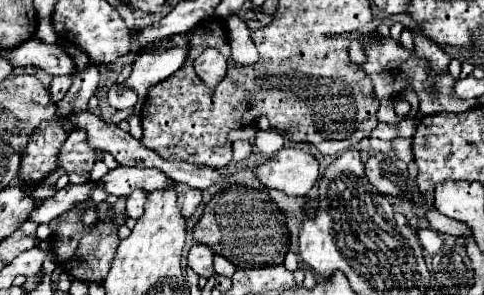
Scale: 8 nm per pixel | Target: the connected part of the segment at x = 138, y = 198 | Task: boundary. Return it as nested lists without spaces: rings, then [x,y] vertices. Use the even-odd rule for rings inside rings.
[[[133,191],[129,197],[127,197],[127,215],[133,217],[133,219],[139,219],[143,215],[143,205],[147,203],[147,191]]]

